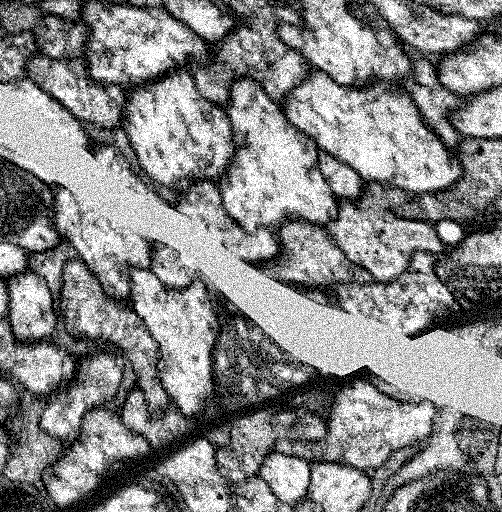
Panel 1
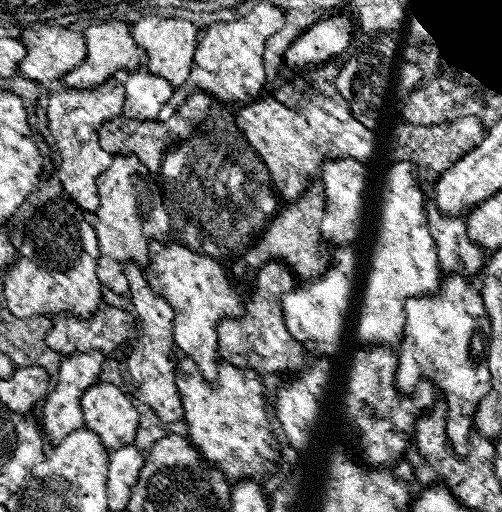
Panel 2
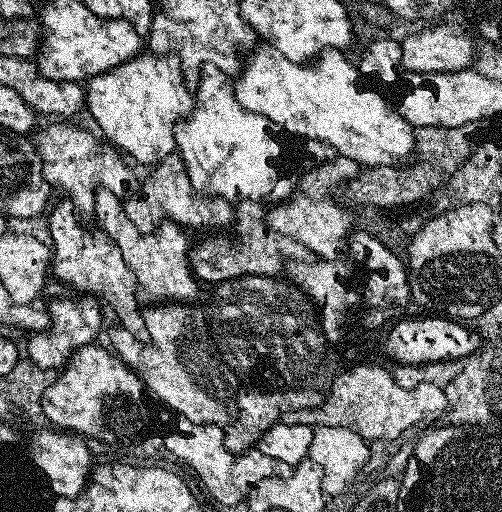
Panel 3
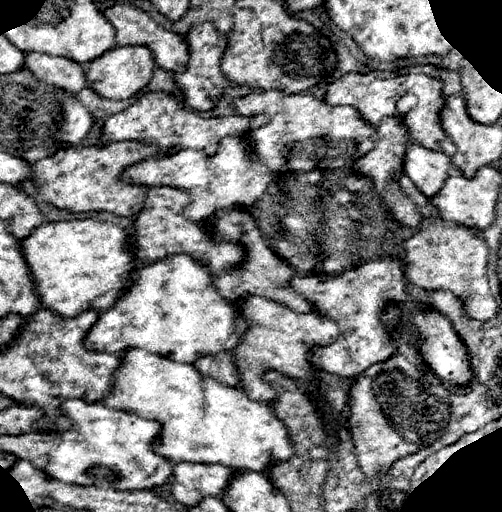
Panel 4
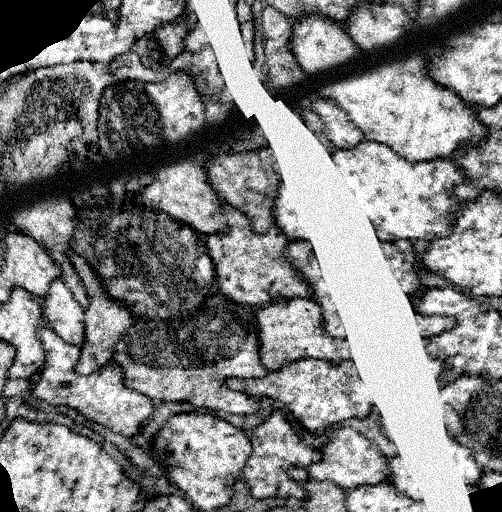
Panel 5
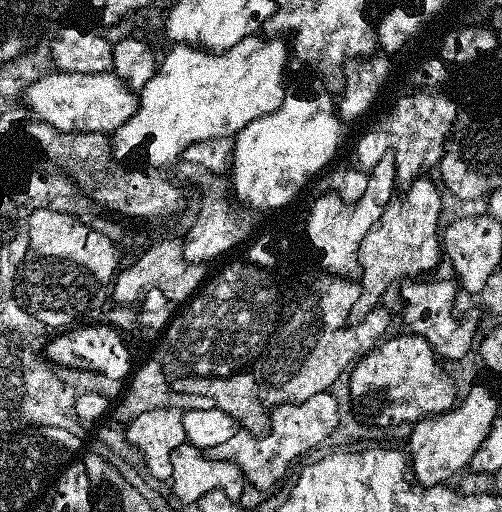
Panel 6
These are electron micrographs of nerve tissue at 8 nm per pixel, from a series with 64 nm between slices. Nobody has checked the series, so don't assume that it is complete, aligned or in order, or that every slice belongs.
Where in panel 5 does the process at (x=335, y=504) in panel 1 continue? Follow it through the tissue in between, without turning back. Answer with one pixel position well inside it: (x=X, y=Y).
(x=28, y=264)

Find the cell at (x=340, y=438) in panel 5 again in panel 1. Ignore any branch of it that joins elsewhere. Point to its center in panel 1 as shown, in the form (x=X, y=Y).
(x=29, y=311)

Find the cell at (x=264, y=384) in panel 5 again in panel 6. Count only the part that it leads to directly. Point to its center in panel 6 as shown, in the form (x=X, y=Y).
(x=406, y=242)

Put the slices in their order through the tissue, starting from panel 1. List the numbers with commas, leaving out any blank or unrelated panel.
1, 2, 4, 3, 6, 5

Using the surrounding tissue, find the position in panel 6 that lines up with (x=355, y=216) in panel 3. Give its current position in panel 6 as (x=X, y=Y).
(x=164, y=231)

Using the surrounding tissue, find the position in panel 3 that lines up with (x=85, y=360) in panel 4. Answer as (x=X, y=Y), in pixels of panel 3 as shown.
(x=225, y=62)

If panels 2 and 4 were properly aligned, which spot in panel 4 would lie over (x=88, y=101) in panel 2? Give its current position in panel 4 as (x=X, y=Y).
(x=438, y=114)

